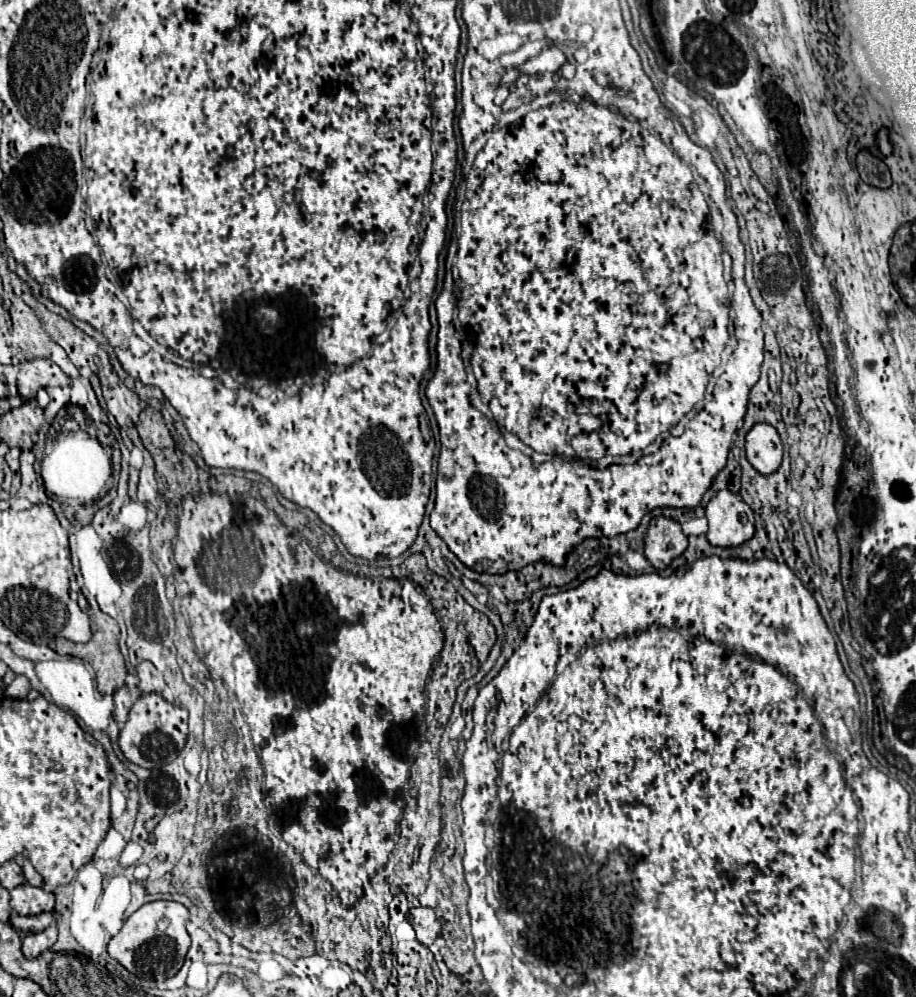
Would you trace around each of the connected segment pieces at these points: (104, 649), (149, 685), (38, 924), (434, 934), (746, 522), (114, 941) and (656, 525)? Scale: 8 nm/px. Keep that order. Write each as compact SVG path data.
M86 599L84 603L84 611L92 617L92 639L86 643L86 645L78 645L78 643L72 643L72 641L64 641L64 639L56 639L56 653L58 655L72 655L72 657L78 657L82 661L88 661L94 671L96 671L96 681L98 681L98 691L102 695L112 695L116 689L120 689L124 685L124 677L126 677L126 667L124 667L124 657L118 649L118 637L120 637L120 629L118 629L118 623L102 613L94 603L90 603Z
M150 661L138 663L138 665L136 665L136 673L138 673L138 677L140 677L140 685L138 685L138 687L140 687L144 693L160 693L160 691L166 687L162 673L160 673Z
M16 913L10 915L10 925L18 931L28 931L28 933L44 931L50 923L52 923L52 913L40 913L40 915L30 915L30 917L22 917Z
M430 907L412 909L408 913L408 921L412 923L412 927L416 931L416 939L426 947L430 947L442 931L442 921L436 917L436 911Z
M728 489L718 491L718 495L706 505L706 519L706 537L714 547L738 547L750 541L756 533L752 509L742 501L740 495L730 493Z
M154 901L142 905L134 911L126 921L124 927L114 935L108 943L108 955L124 965L130 973L142 979L156 979L164 981L174 977L186 957L190 947L190 935L186 931L188 909L176 901Z
M656 517L650 521L650 529L644 541L644 553L658 571L664 571L686 551L686 547L688 539L676 521L666 517Z

